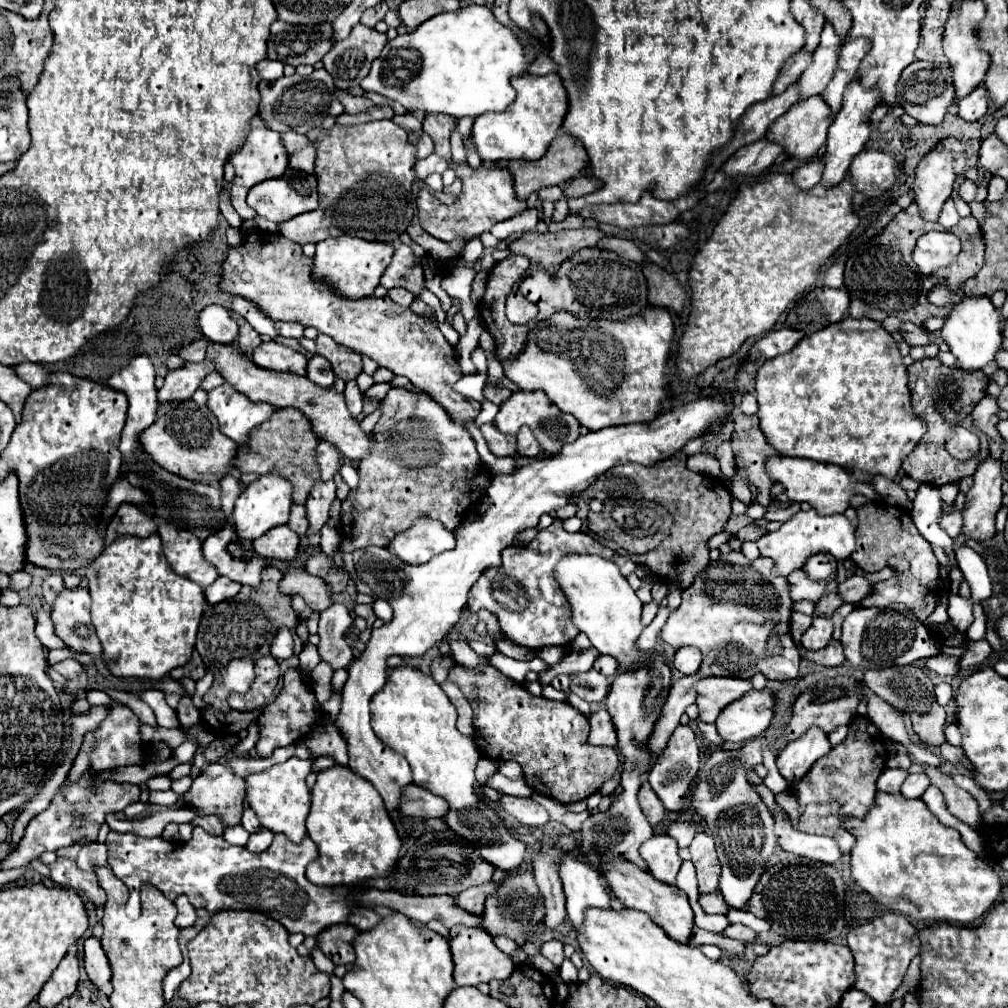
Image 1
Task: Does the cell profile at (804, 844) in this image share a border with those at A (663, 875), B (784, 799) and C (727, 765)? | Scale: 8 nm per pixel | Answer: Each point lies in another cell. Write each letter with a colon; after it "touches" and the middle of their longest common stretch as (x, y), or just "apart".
A: apart
B: touches (789, 819)
C: touches (774, 829)

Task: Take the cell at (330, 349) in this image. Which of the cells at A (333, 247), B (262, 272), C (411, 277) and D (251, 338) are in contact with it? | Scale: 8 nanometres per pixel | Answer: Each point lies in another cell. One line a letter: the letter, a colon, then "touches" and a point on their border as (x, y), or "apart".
A: apart
B: touches (339, 344)
C: apart
D: apart

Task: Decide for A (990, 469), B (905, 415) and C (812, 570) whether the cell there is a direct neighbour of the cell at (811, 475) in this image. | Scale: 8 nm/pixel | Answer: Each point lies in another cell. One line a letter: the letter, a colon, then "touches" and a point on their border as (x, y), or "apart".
A: apart
B: touches (827, 462)
C: apart

